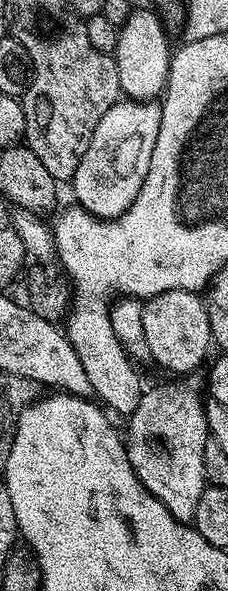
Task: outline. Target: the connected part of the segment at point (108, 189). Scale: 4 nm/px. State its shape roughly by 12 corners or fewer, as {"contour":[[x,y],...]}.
{"contour":[[155,100],[116,102],[74,171],[101,219],[134,203],[160,130]]}

